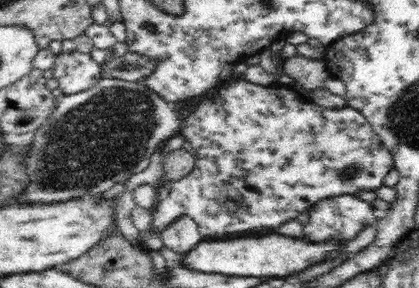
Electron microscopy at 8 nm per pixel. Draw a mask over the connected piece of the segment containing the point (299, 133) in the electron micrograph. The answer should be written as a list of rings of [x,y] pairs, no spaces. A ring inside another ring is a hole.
[[[235,79],[225,84],[217,96],[201,100],[199,106],[183,119],[179,134],[191,142],[197,152],[195,168],[177,181],[166,181],[157,186],[158,201],[151,210],[151,232],[159,236],[179,217],[193,219],[199,232],[208,240],[271,232],[295,219],[297,214],[306,212],[315,200],[379,188],[387,173],[395,167],[391,152],[359,111],[349,105],[341,109],[318,106],[312,100],[298,97],[296,90],[283,84],[265,87],[246,79]],[[221,186],[231,186],[241,196],[241,206],[229,208],[227,214],[223,204],[215,202]]]

